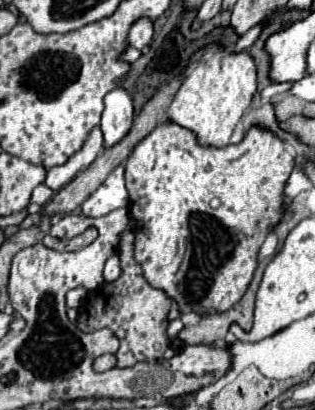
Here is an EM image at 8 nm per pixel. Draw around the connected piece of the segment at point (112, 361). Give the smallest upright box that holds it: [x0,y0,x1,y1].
[94,354,116,372]

